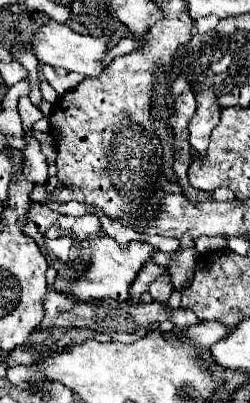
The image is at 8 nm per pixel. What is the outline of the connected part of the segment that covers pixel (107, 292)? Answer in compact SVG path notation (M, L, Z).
M100 234L90 238L92 246L92 262L88 272L74 282L64 282L62 276L58 276L54 288L64 294L72 294L76 300L102 300L102 298L114 298L118 302L126 302L130 296L130 284L134 282L134 276L142 270L142 264L152 260L156 254L156 248L146 242L128 242L128 244L118 244L114 238Z

